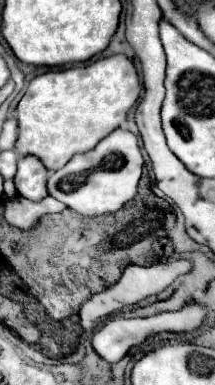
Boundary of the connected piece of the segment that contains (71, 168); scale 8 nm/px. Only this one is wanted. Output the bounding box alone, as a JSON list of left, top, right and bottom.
[48,129,144,217]

